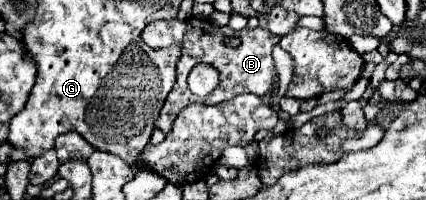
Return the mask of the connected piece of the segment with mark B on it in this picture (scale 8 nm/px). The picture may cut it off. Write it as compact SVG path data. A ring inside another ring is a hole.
M174 18L174 20L150 22L142 30L142 38L144 38L144 42L148 46L152 46L152 48L166 48L166 46L174 44L174 46L180 46L180 50L182 50L182 56L180 56L178 66L176 66L176 84L174 84L172 92L168 94L168 98L164 102L160 118L156 120L156 128L166 134L170 130L176 114L182 108L186 108L188 104L194 104L194 102L218 104L218 102L230 100L230 98L234 98L236 94L242 94L242 92L252 92L252 94L264 96L270 90L274 90L274 86L276 86L276 72L274 72L274 62L272 62L272 48L276 44L274 42L276 38L272 36L272 42L270 42L268 34L270 32L264 30L264 28L254 28L254 30L252 28L244 28L240 32L234 32L230 26L216 26L210 20L198 20L198 18L186 18L186 20L176 20ZM258 34L262 34L262 36L258 36ZM230 38L238 38L240 46L236 46L236 48L228 46L226 40L230 40ZM200 62L212 64L220 72L220 86L218 86L218 90L212 92L206 98L194 96L188 90L188 84L186 84L188 72L196 64L200 64Z

